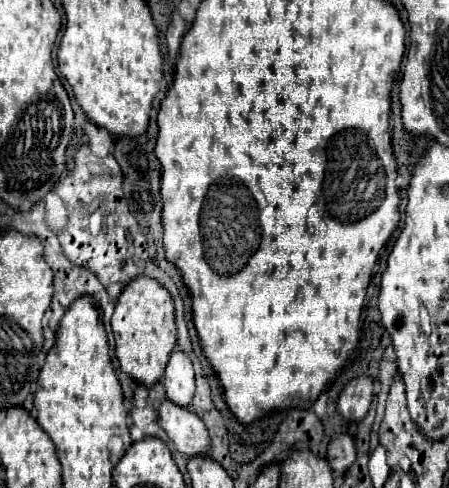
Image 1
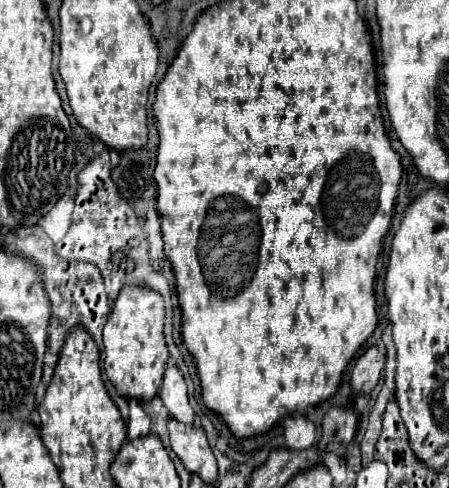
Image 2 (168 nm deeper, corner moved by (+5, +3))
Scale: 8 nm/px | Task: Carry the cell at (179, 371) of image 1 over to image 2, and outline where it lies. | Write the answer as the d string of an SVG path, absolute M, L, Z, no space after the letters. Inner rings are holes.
M175 365L167 367L165 377L163 377L163 387L161 387L159 395L161 395L169 415L173 419L177 419L179 423L185 423L185 425L193 425L195 411L193 411L193 407L189 405L189 399L187 399L185 379Z

